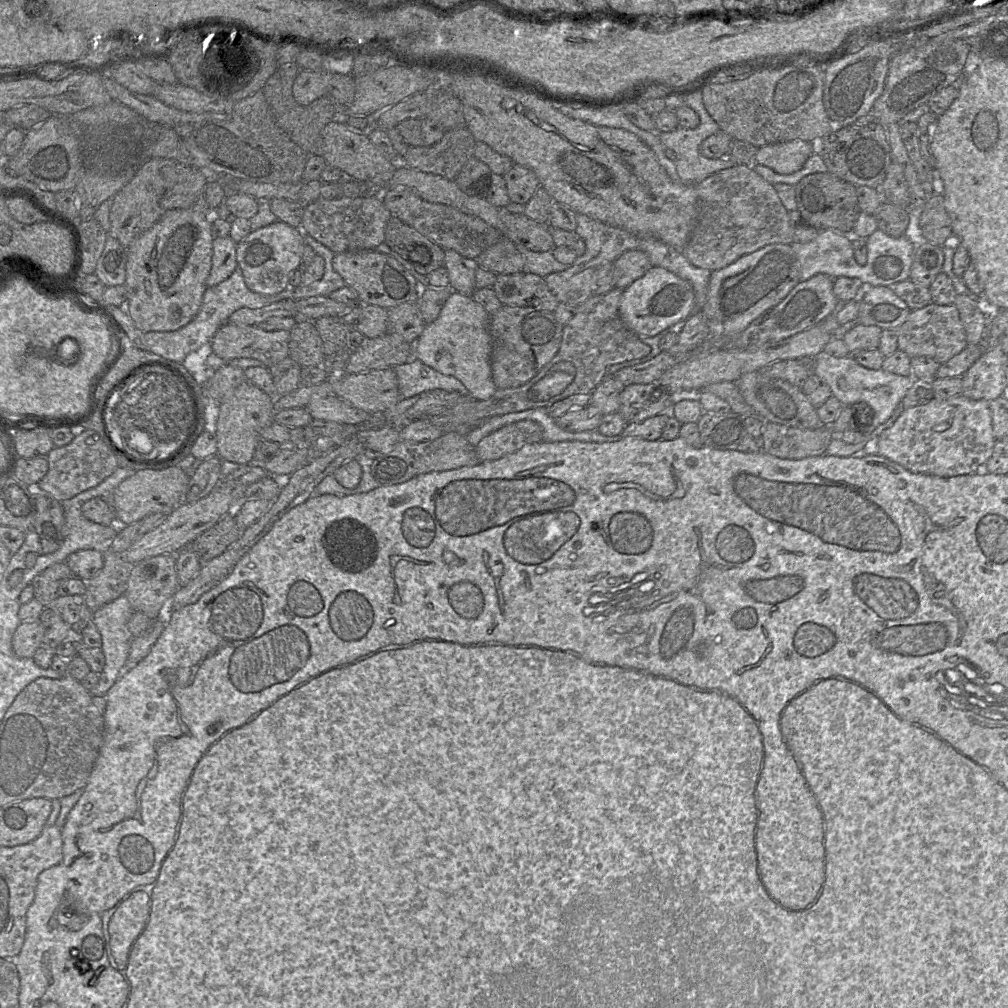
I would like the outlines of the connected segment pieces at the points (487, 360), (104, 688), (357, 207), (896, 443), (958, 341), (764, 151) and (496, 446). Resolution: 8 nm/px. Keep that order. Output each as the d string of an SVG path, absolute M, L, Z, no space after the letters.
M452 291L438 318L426 325L413 344L413 357L441 374L452 376L461 381L468 390L469 398L478 401L490 398L497 390L491 371L492 337L489 331L490 316L483 306L473 300L470 295Z
M125 595L104 605L93 614L93 623L98 629L105 657L105 666L99 682L89 692L91 696L106 696L127 667L132 642L128 621L133 609Z
M375 190L375 194L364 196L319 198L305 206L301 229L335 254L351 250L375 250L384 242L386 226L392 216L382 201L381 193Z
M958 395L949 399L933 398L923 405L905 409L894 424L880 435L877 454L914 473L953 477L983 471L985 463L994 453L995 441L989 401Z
M933 302L923 308L911 310L906 321L897 329L898 350L909 357L930 357L943 364L959 354L968 345L965 328L957 307Z
M795 139L758 148L755 163L779 174L792 174L800 170L812 154L811 142Z
M522 420L503 426L485 436L475 447L481 462L493 461L516 452L525 445L541 442L543 428L532 420Z

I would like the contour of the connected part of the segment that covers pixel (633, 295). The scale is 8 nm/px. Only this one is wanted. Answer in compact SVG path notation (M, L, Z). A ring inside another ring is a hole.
M651 267L645 275L623 290L619 315L623 323L638 336L653 337L683 322L690 316L695 296L691 284L668 270Z

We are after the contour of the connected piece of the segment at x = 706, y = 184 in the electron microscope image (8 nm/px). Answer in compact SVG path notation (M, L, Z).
M736 164L694 186L698 213L695 226L681 252L692 265L713 272L766 245L791 245L794 242L787 209L774 186L758 175L751 165Z

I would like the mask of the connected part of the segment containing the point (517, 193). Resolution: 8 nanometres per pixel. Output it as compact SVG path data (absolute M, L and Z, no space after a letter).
M514 164L504 175L510 202L525 205L540 187L536 174L521 165Z

